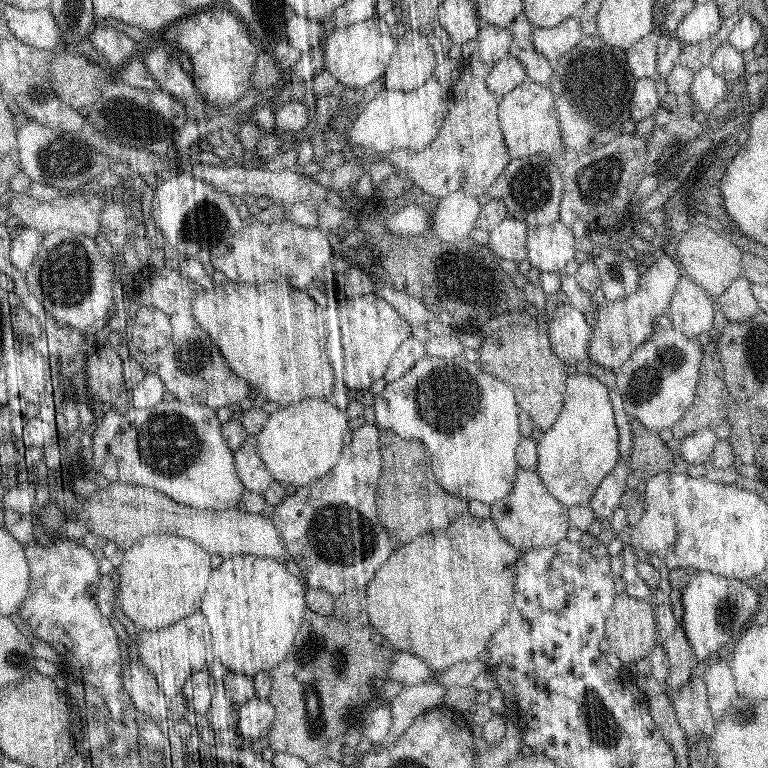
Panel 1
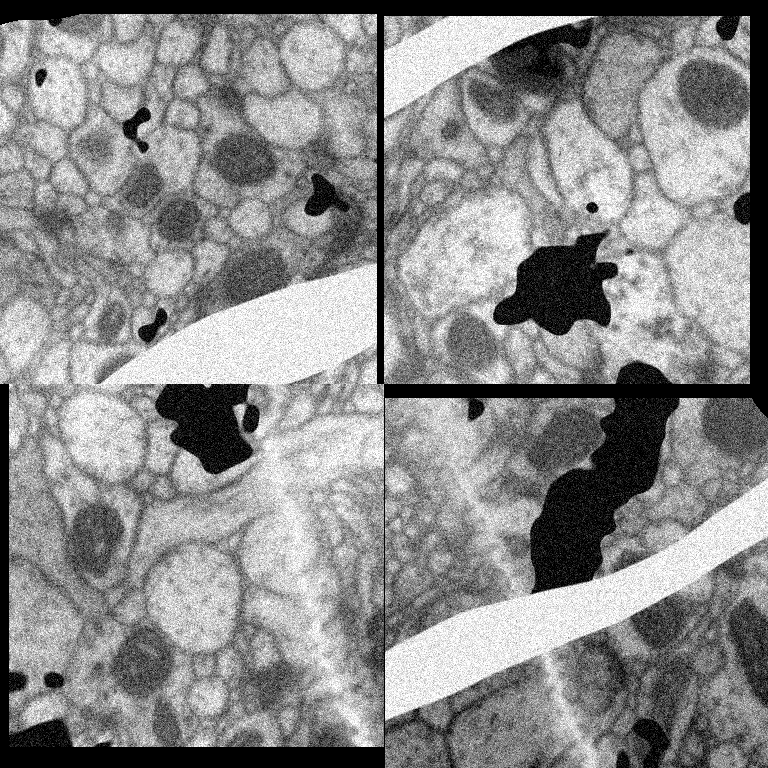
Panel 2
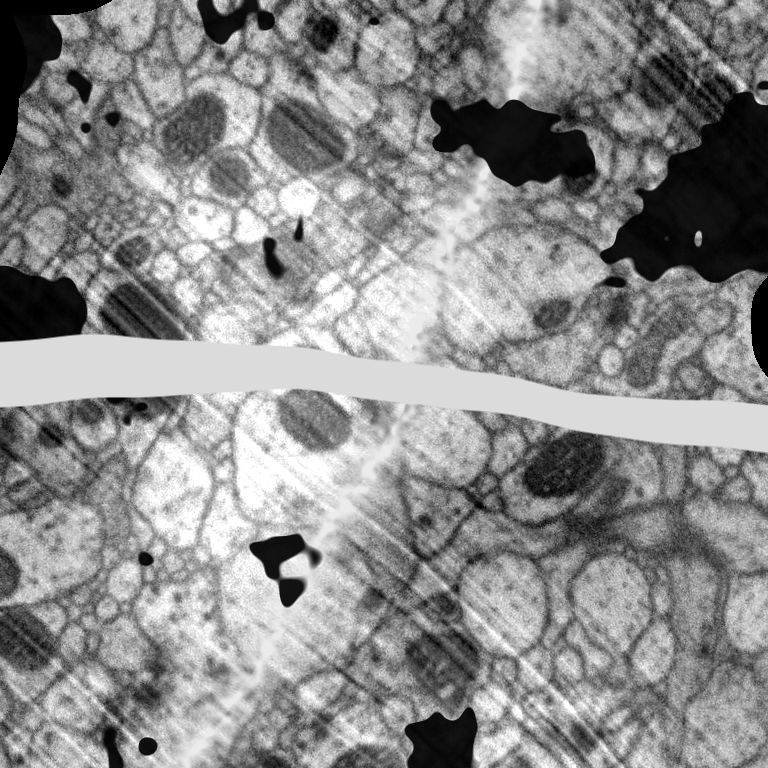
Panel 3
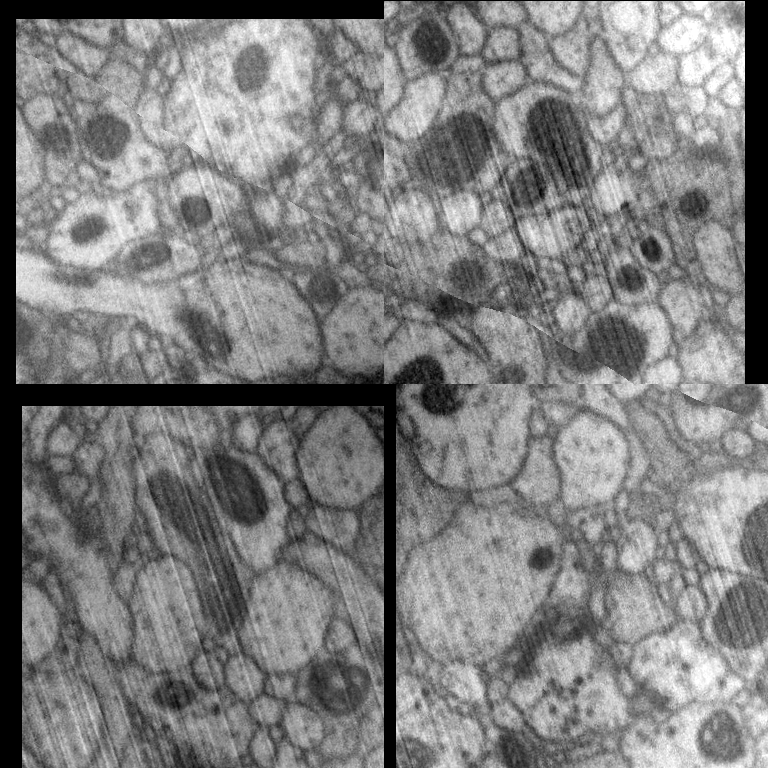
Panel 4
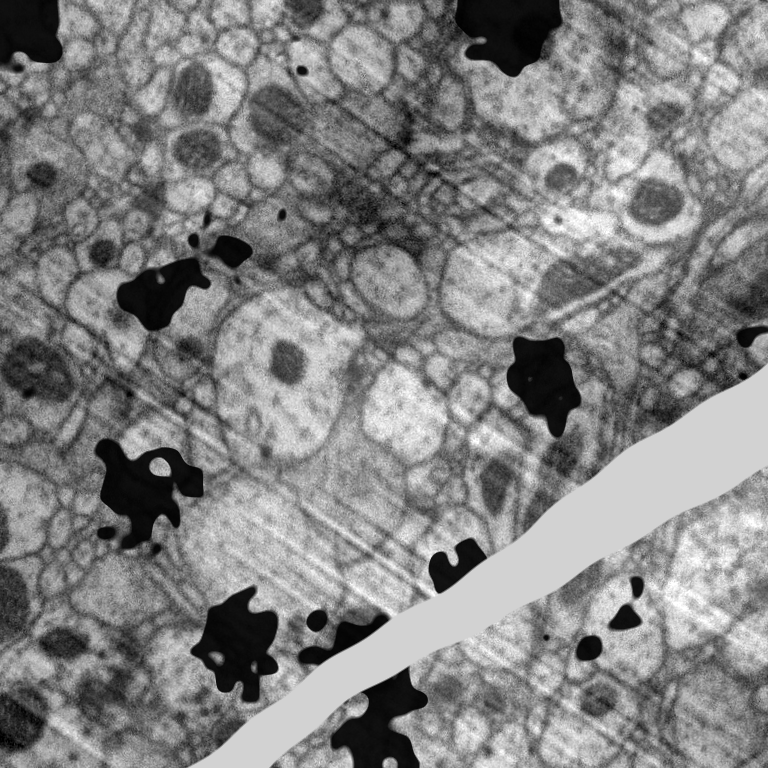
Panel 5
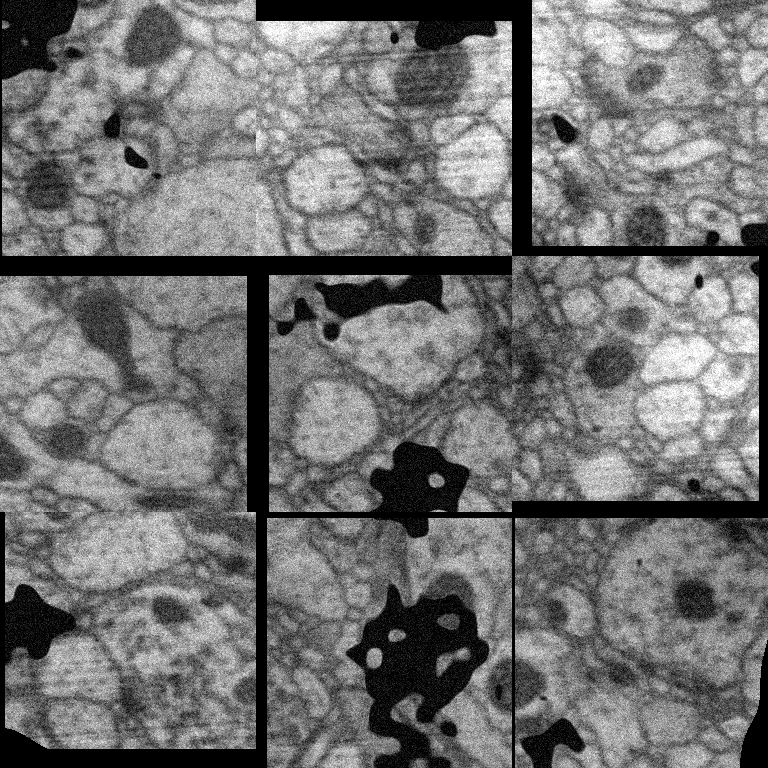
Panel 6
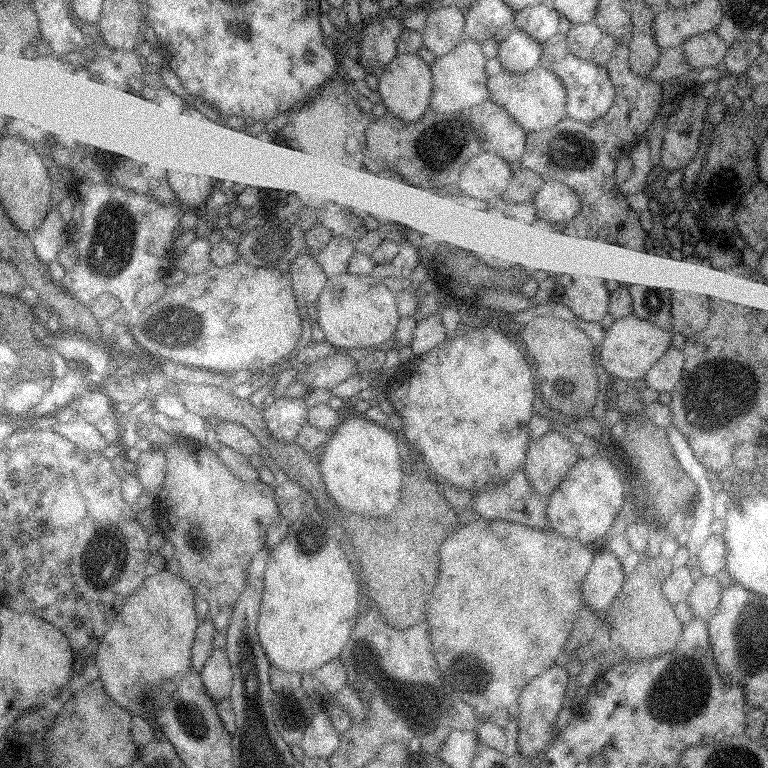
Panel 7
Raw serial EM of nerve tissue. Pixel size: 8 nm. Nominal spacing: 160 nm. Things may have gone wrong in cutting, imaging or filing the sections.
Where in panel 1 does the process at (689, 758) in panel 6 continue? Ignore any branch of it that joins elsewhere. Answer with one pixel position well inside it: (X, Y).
(39, 29)

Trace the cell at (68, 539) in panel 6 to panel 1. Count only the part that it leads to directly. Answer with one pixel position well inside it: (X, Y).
(163, 579)

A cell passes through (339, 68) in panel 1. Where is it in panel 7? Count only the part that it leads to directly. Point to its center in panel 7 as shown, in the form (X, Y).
(406, 85)

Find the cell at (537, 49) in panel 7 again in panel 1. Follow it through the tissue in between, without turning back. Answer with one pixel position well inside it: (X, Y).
(509, 74)

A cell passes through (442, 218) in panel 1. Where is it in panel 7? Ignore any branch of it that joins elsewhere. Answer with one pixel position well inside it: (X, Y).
(485, 178)

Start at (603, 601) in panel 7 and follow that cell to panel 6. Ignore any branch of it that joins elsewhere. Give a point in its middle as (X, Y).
(255, 122)

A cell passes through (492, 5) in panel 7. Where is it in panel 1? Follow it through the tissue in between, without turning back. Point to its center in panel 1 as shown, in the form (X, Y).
(456, 15)

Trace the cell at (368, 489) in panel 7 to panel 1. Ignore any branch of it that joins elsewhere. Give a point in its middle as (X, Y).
(302, 442)

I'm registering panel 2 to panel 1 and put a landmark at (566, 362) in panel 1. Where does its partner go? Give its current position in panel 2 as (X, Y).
(586, 78)

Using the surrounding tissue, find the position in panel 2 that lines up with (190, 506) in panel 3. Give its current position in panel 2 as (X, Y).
(605, 189)

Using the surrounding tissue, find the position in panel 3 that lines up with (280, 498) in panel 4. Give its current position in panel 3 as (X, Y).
(499, 483)

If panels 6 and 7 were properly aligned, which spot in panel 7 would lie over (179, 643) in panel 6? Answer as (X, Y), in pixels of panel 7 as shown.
(69, 555)

